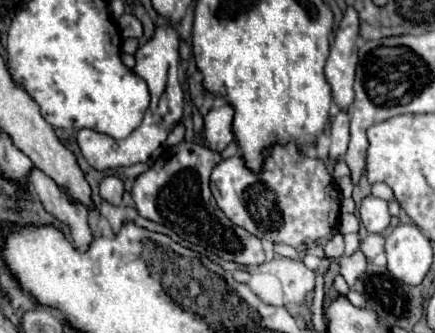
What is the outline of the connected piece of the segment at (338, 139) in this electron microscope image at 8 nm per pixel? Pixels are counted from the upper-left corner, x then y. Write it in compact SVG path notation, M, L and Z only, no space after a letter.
M339 111L331 121L331 157L343 157L349 143L349 115L347 111Z

